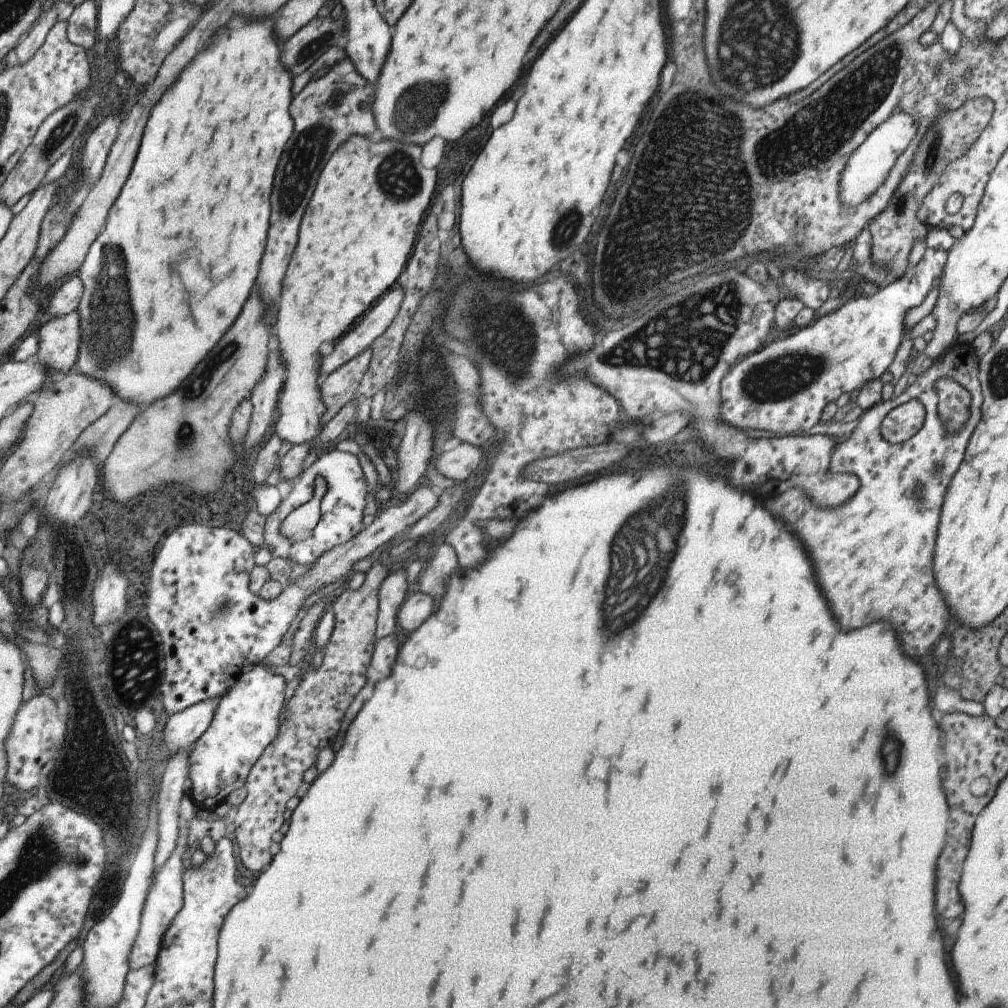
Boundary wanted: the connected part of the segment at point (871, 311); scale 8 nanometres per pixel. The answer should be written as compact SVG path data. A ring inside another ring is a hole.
M930 244L918 264L911 269L908 268L902 278L895 278L886 288L879 289L874 296L851 298L838 310L816 319L810 326L775 335L758 352L744 356L741 362L730 368L721 382L722 422L728 422L730 426L749 432L765 430L778 433L780 436L788 436L798 430L810 430L820 422L821 412L829 402L836 402L844 392L851 394L888 370L888 366L894 362L906 330L906 314L924 302L928 292L940 280L946 262L947 253L944 250L936 250Z

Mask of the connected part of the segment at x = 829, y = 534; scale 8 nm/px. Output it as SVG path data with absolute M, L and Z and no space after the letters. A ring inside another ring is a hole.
M956 343L946 354L934 360L931 368L922 373L900 396L887 401L881 400L861 414L860 422L850 438L838 441L830 460L830 472L856 474L860 480L858 492L844 506L832 510L818 508L802 488L790 488L783 491L784 494L780 492L780 496L768 500L768 508L776 510L776 514L780 514L780 518L788 526L792 526L792 530L796 530L796 536L804 542L804 546L810 546L812 560L816 562L816 574L820 574L820 586L824 586L824 594L832 606L832 612L838 614L840 626L848 630L874 622L876 618L888 618L888 624L894 628L902 652L914 660L918 660L935 646L940 634L946 630L951 616L940 589L936 586L932 562L944 496L952 482L952 476L964 460L970 437L980 422L984 394L981 390L978 362L979 358L970 343ZM946 377L958 382L972 396L968 422L958 432L948 432L937 413L936 380L946 380ZM909 400L919 400L923 404L923 425L906 442L892 444L882 437L882 420L891 410Z

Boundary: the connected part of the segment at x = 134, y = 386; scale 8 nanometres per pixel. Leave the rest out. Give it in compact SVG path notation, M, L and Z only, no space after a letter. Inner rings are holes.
M236 14L226 26L222 26L208 40L206 48L202 48L196 54L196 58L182 70L178 80L164 92L164 96L152 108L128 180L110 208L103 231L90 245L88 254L77 272L82 280L84 292L77 309L80 326L82 326L82 340L80 340L80 352L78 352L75 369L82 376L90 376L94 380L107 382L108 386L114 390L115 398L124 400L126 404L132 402L143 408L174 394L184 380L194 372L196 366L208 356L208 352L218 344L220 338L230 330L256 286L256 279L260 272L258 266L266 246L274 172L282 156L284 144L294 132L294 120L290 116L293 78L288 68L280 62L282 50L284 50L284 41L276 38L274 20L271 18L252 20L252 18L242 18ZM184 316L194 318L196 320L194 324L198 324L200 328L184 334L182 332Z

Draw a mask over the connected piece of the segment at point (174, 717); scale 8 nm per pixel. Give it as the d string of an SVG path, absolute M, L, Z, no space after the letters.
M223 696L214 700L195 704L169 716L166 722L166 747L168 756L176 754L178 750L189 752L191 746L202 736L202 733L210 726L216 706L220 704Z

